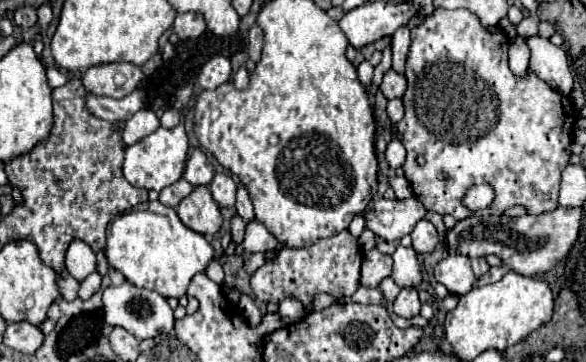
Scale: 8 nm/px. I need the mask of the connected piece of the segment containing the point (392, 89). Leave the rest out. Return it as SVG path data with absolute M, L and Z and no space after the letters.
M389 69L389 71L385 71L385 75L383 75L383 81L381 81L381 91L383 91L383 95L387 97L387 99L391 99L391 97L401 97L403 93L405 93L405 77L403 75L399 75L395 69Z

